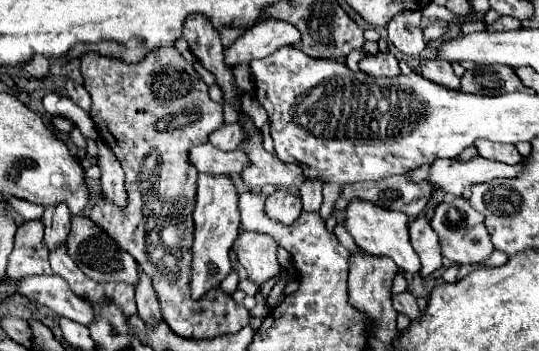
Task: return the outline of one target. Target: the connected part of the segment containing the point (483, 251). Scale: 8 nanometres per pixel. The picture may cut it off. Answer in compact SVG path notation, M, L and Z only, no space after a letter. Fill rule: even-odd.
M449 198L441 202L435 210L435 216L431 220L431 228L439 236L441 254L457 264L473 264L481 262L493 252L493 244L489 242L489 232L483 226L483 214L475 212L465 198Z

